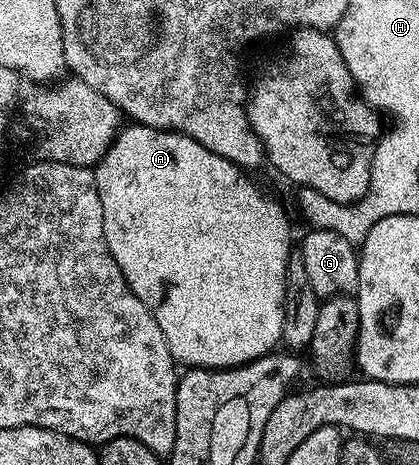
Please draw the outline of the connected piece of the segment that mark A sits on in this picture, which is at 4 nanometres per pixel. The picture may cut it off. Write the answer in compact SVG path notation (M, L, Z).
M130 123L119 128L117 136L108 147L108 151L93 166L96 191L100 195L100 211L104 211L104 239L112 259L120 267L128 287L148 307L148 311L160 323L164 339L172 351L175 362L196 369L235 369L238 365L249 365L250 362L267 356L279 348L284 327L284 299L286 298L286 268L290 262L290 221L282 210L282 205L274 197L261 193L247 174L233 165L228 159L208 151L196 139L173 129L154 129L151 125Z

